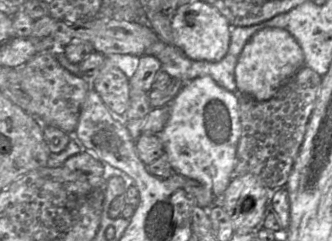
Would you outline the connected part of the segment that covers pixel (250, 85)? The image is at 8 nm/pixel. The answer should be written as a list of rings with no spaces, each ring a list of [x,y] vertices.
[[[264,28],[244,46],[235,67],[237,89],[257,101],[271,99],[304,66],[304,55],[293,36],[281,28]]]

